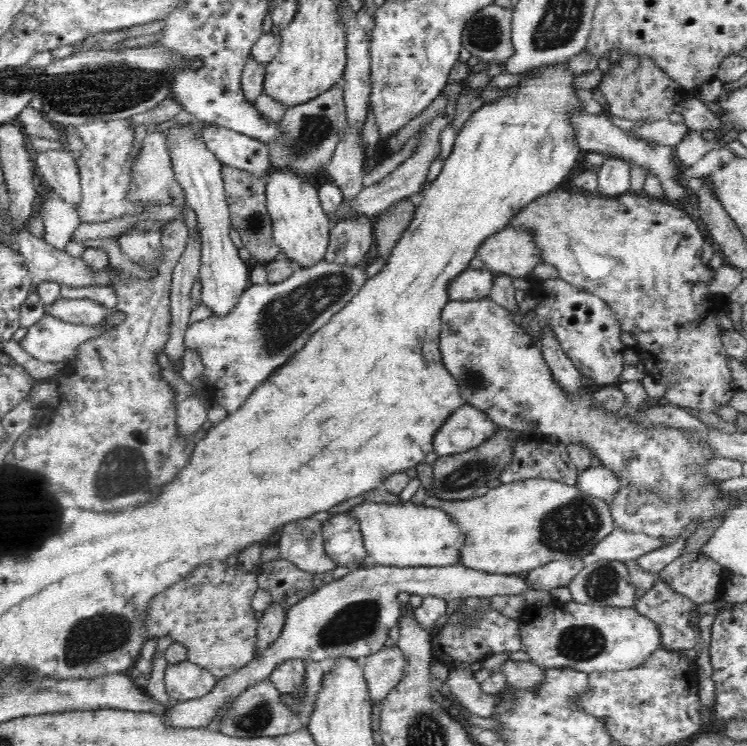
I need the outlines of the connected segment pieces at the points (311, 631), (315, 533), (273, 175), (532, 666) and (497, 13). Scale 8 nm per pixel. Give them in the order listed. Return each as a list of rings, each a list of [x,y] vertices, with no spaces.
[[[368,562],[364,566],[354,568],[346,576],[325,584],[311,595],[304,597],[298,604],[287,610],[287,617],[280,632],[280,636],[268,644],[258,657],[250,661],[244,668],[237,670],[234,674],[226,676],[218,680],[212,692],[198,699],[188,700],[182,703],[176,703],[174,707],[167,708],[167,712],[163,715],[165,724],[169,728],[175,730],[198,730],[207,727],[211,722],[216,720],[216,716],[220,714],[222,708],[226,708],[226,703],[236,700],[241,693],[244,693],[252,685],[260,683],[266,679],[287,660],[306,660],[312,658],[315,661],[324,659],[334,659],[336,656],[350,656],[352,658],[360,658],[360,656],[368,656],[368,654],[376,654],[382,650],[384,642],[389,638],[390,629],[396,624],[398,616],[402,612],[402,605],[398,602],[397,596],[401,592],[408,594],[418,594],[418,596],[439,596],[451,604],[455,599],[466,599],[467,597],[487,597],[496,595],[518,595],[530,590],[528,581],[524,575],[499,575],[474,570],[463,564],[450,565],[445,567],[391,567],[378,565]]]
[[[312,517],[284,525],[277,544],[281,558],[293,562],[300,570],[325,573],[339,566],[326,554],[323,523]]]
[[[271,170],[265,193],[272,218],[273,240],[281,253],[302,270],[323,263],[328,253],[332,224],[322,209],[317,186],[290,170]]]
[[[512,661],[502,664],[501,672],[506,675],[510,689],[520,692],[531,692],[533,699],[546,684],[545,667],[530,661]]]
[[[492,4],[474,14],[462,31],[463,47],[472,55],[478,56],[486,63],[496,63],[502,66],[514,54],[515,48],[511,41],[511,22],[513,10],[501,8]]]

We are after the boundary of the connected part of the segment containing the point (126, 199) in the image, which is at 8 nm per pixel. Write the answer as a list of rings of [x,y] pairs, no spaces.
[[[131,117],[122,120],[84,122],[75,126],[78,136],[84,142],[84,152],[77,156],[77,165],[80,181],[80,198],[76,211],[84,223],[108,223],[112,220],[131,219],[137,216],[136,221],[129,223],[129,228],[124,233],[112,239],[117,242],[124,235],[132,232],[162,232],[167,227],[168,221],[164,219],[149,218],[144,220],[144,215],[152,208],[164,206],[162,201],[142,202],[136,201],[131,192],[138,187],[135,180],[135,160],[139,152],[132,154],[134,146],[134,120]]]

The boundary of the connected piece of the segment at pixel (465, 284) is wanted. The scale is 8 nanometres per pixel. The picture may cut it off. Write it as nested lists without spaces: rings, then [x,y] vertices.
[[[485,266],[479,270],[464,270],[452,281],[448,294],[452,301],[471,301],[488,298],[494,286],[494,274]]]

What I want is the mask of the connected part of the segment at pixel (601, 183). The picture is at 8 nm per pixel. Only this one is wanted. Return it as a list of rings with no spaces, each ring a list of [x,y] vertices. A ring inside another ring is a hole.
[[[610,157],[600,165],[597,172],[598,191],[602,197],[619,197],[624,192],[631,192],[631,164],[618,157]]]

